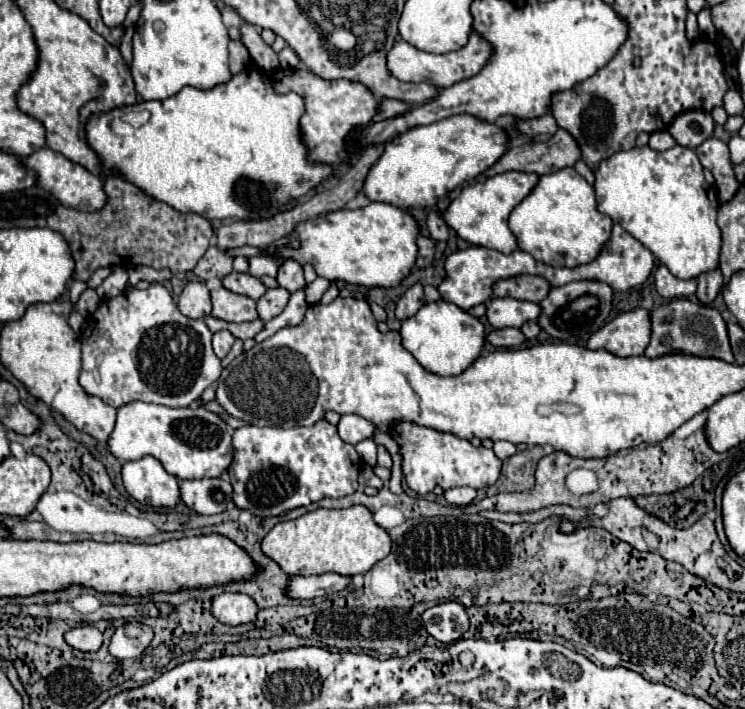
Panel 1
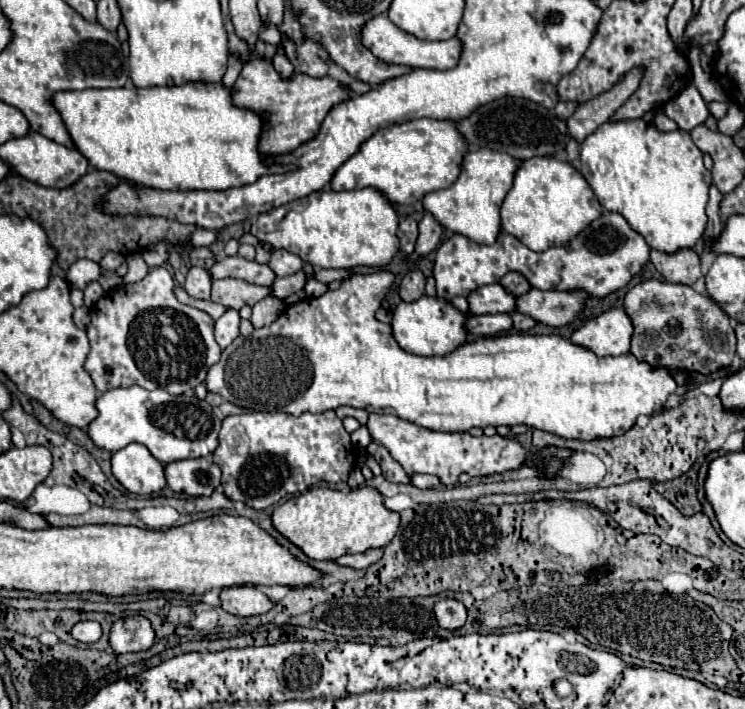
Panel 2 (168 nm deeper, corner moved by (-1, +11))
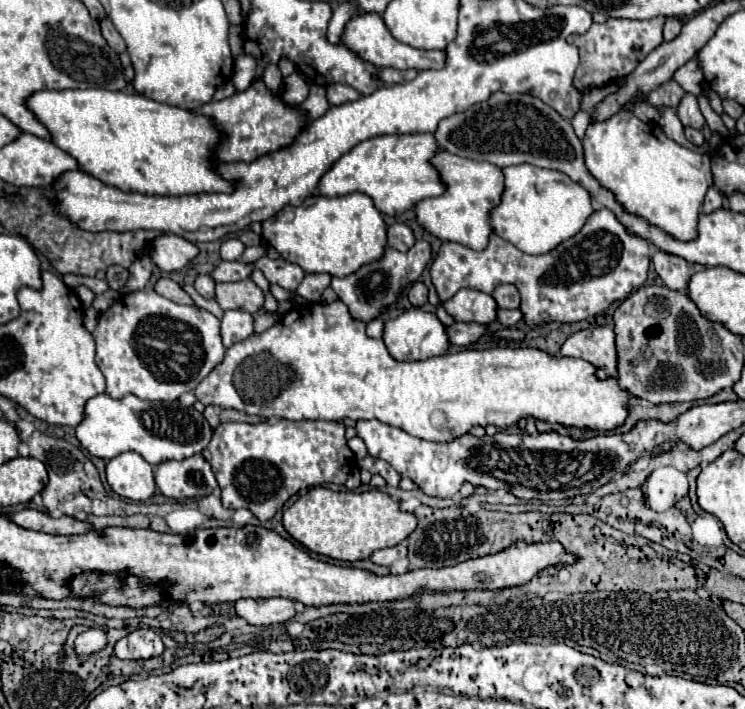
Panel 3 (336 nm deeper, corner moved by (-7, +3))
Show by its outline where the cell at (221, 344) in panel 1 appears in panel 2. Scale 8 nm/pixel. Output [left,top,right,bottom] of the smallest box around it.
[216,310,240,348]

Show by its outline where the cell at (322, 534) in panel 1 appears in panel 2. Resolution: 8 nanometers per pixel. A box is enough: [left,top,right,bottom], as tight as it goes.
[272,486,400,560]

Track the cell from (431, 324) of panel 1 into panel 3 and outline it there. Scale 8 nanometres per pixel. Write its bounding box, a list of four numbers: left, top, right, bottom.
[382,308,450,362]

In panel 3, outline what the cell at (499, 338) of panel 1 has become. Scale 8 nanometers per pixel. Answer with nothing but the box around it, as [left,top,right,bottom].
[446,322,486,346]

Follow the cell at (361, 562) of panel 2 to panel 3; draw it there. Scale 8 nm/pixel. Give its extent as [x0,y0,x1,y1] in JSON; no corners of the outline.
[370,542,408,566]

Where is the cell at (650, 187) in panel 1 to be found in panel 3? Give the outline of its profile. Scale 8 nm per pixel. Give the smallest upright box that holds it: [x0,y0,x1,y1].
[582,110,712,240]

